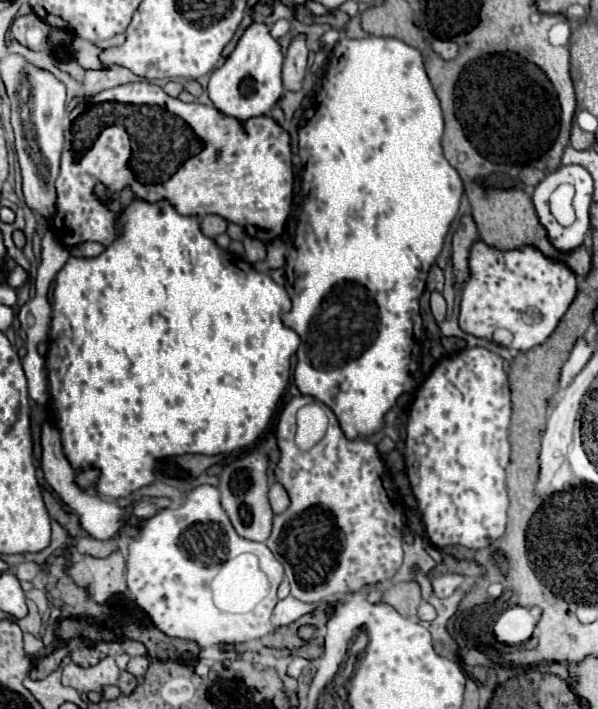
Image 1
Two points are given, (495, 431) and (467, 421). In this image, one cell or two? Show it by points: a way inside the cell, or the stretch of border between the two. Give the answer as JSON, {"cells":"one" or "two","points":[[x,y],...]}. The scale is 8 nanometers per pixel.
{"cells":"one","points":[[487,427],[468,434]]}

